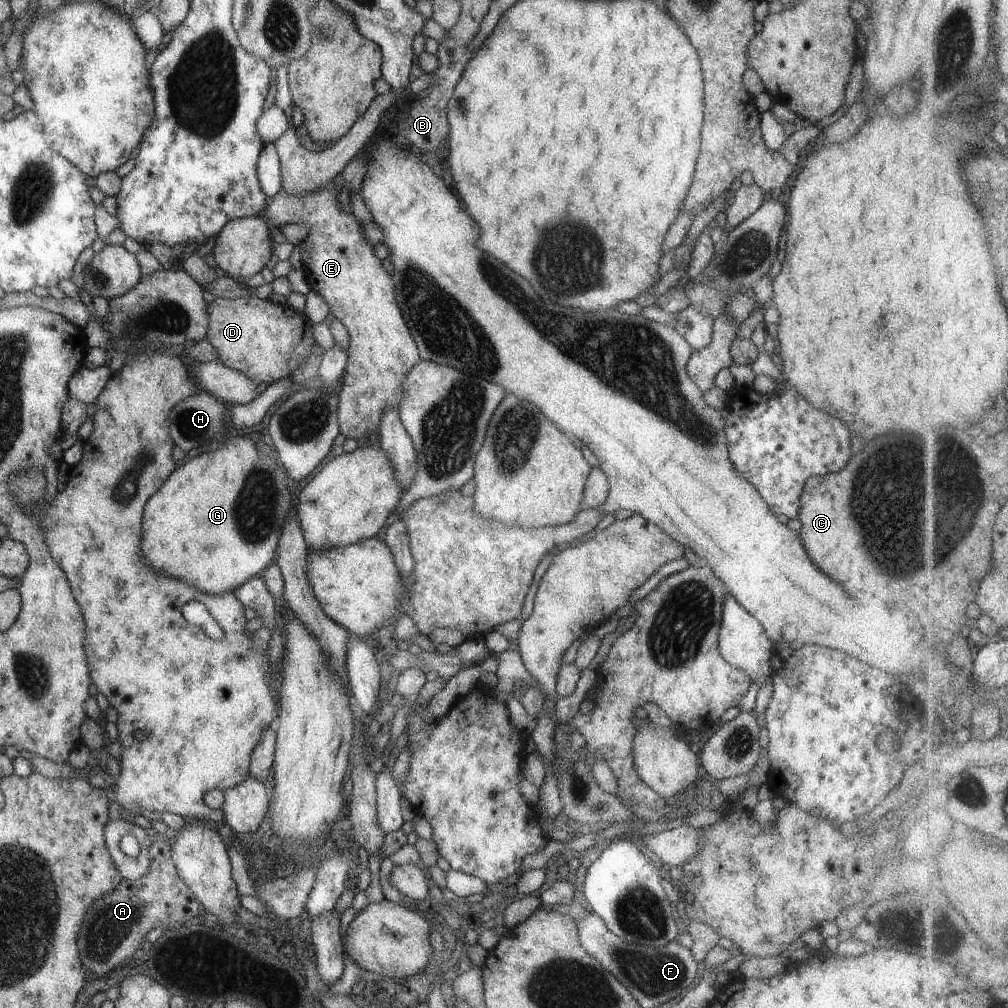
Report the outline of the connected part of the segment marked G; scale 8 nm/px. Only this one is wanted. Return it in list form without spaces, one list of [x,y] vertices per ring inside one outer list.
[[[227,432],[226,436],[218,440],[220,444],[217,448],[200,454],[179,466],[175,466],[167,474],[167,478],[163,480],[163,486],[147,500],[147,504],[143,508],[143,526],[141,526],[141,558],[143,558],[143,564],[147,564],[149,568],[153,568],[159,574],[165,574],[165,576],[175,578],[175,580],[183,580],[183,582],[187,582],[189,586],[193,586],[195,590],[199,590],[203,594],[233,593],[233,590],[239,584],[263,572],[270,565],[271,560],[274,559],[273,556],[275,556],[279,534],[283,530],[285,518],[292,515],[287,514],[289,512],[289,492],[291,492],[289,486],[291,486],[291,483],[283,468],[277,466],[273,458],[261,456],[257,452],[257,444],[240,435],[242,434],[238,432],[236,435],[233,435],[232,432]]]

